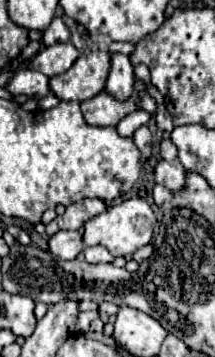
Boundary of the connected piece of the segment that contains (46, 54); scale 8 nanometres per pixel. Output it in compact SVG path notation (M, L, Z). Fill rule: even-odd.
M60 42L60 44L48 46L42 52L38 52L34 56L34 60L30 62L30 68L38 70L46 76L56 76L56 74L66 72L78 56L80 56L80 52L74 48L74 44Z

